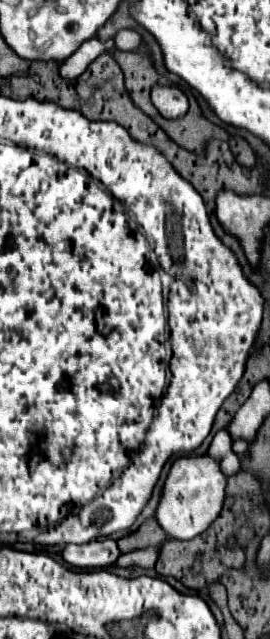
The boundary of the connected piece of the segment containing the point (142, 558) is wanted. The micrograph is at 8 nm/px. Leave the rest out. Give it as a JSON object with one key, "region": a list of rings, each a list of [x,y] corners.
{"region":[[[159,547],[137,549],[137,551],[131,551],[131,553],[123,553],[123,555],[117,559],[117,565],[119,565],[119,567],[139,565],[139,567],[145,567],[145,569],[153,569],[153,567],[155,567],[155,561],[157,561],[157,555],[159,555]]]}

